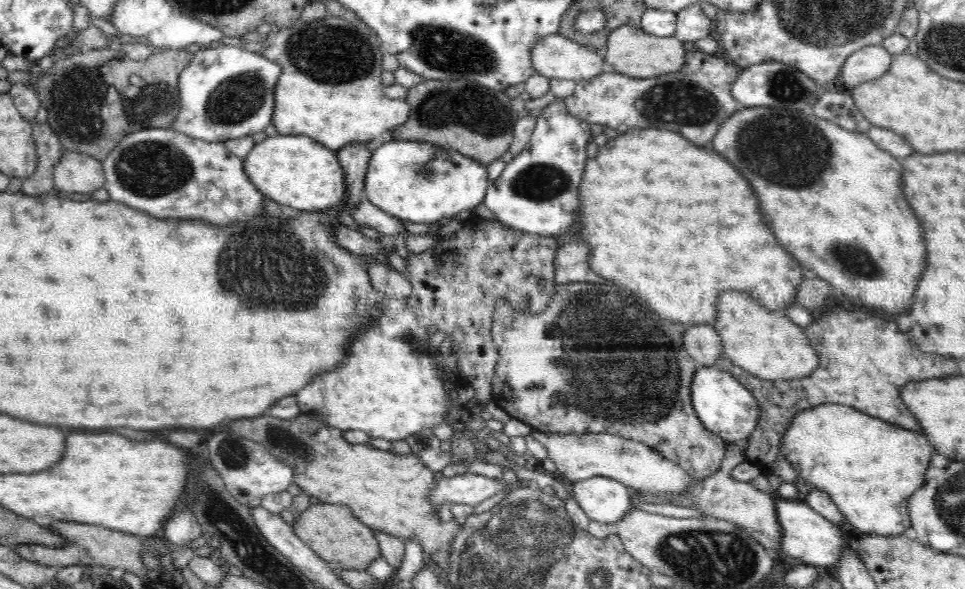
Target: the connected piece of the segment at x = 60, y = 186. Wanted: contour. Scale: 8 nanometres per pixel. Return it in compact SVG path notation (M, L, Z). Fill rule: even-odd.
M64 151L53 171L55 192L93 193L105 185L103 161L84 153Z

